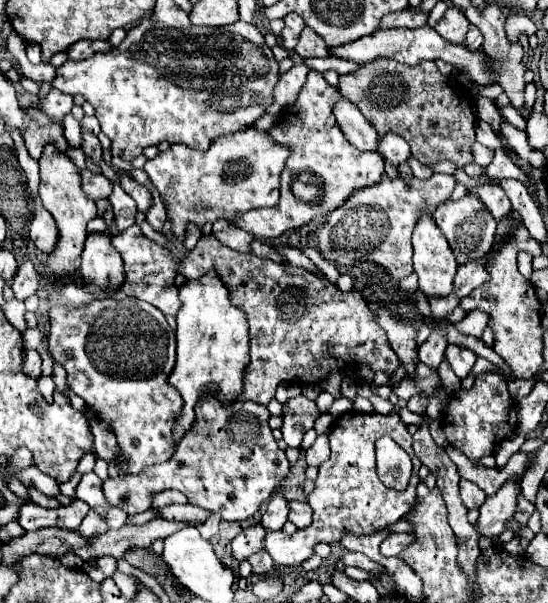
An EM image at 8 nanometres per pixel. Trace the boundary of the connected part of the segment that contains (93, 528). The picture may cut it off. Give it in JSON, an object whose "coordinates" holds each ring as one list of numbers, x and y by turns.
{"coordinates":[[90,509,90,513,86,515,86,519,82,521,82,525,80,525,78,533,80,533,82,537,96,537,98,533,104,533,106,529,108,529,108,525,106,525,104,517]]}

